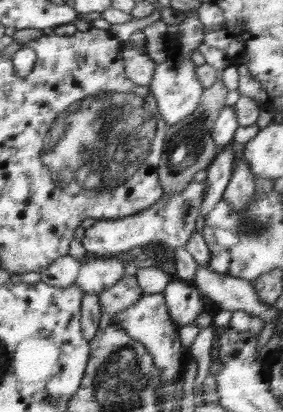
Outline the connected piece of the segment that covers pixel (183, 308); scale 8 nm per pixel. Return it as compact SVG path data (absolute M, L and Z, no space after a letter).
M171 280L162 294L171 319L181 326L193 324L206 306L198 288L189 282Z

